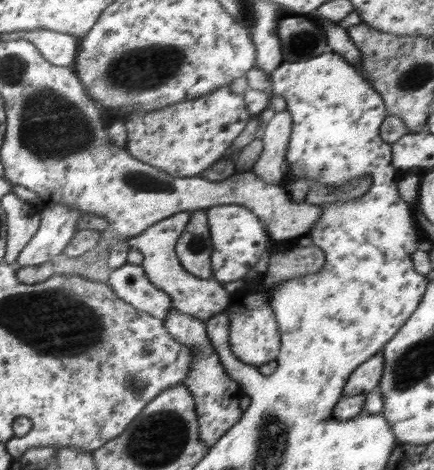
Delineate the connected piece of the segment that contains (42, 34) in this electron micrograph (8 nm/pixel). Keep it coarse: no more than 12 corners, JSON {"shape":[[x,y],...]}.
{"shape":[[48,29],[16,36],[34,43],[56,66],[72,67],[76,35]]}

